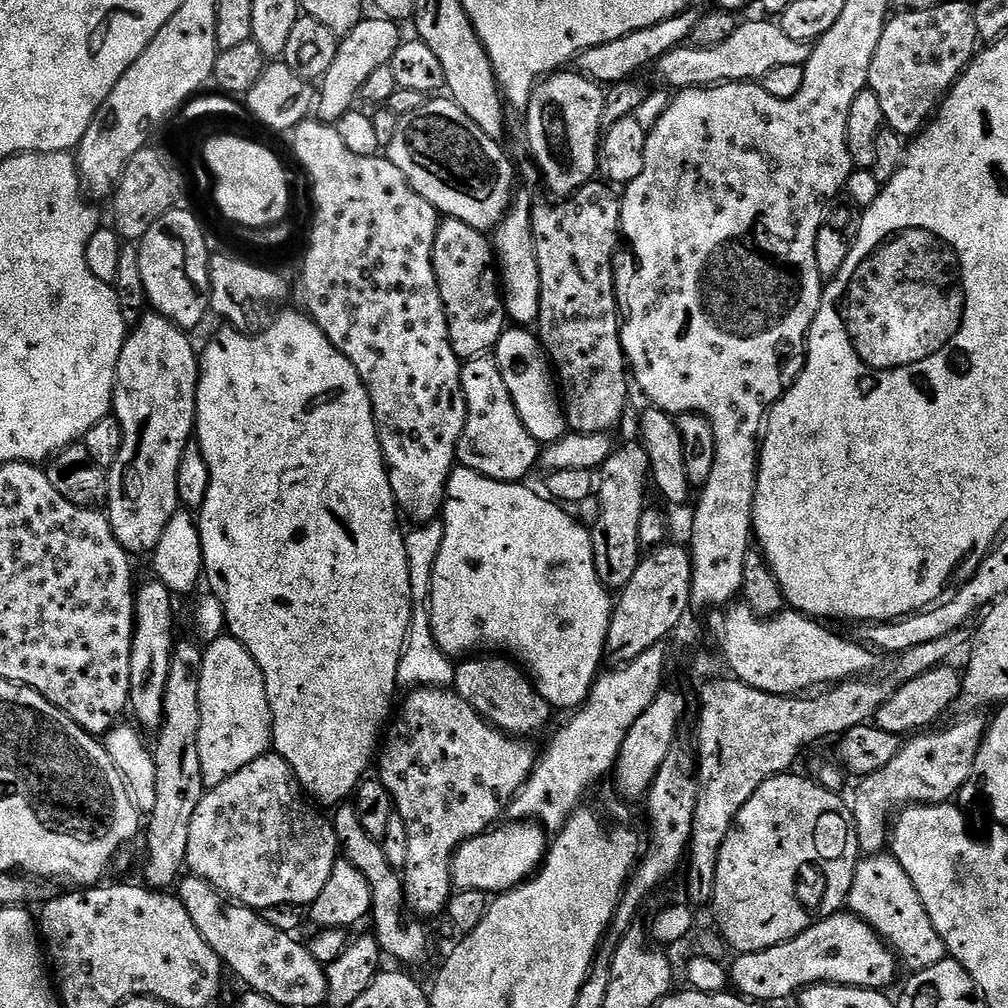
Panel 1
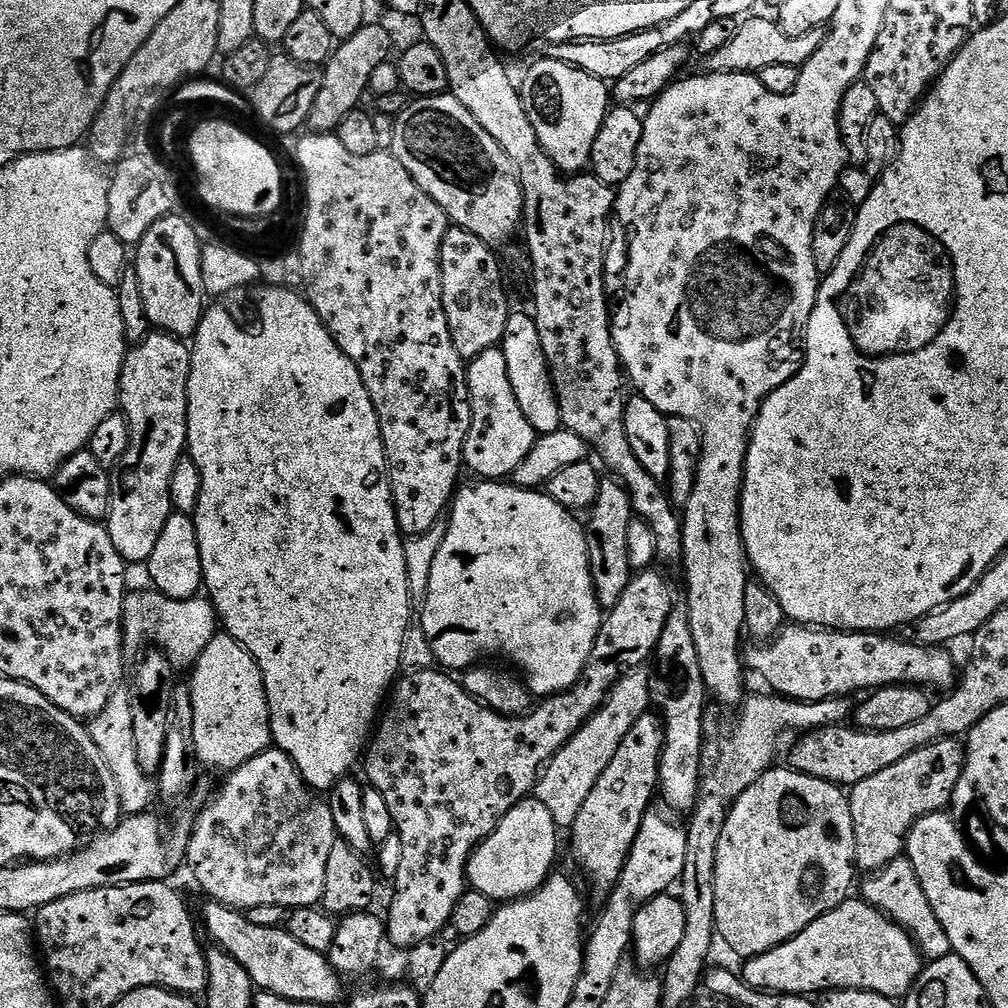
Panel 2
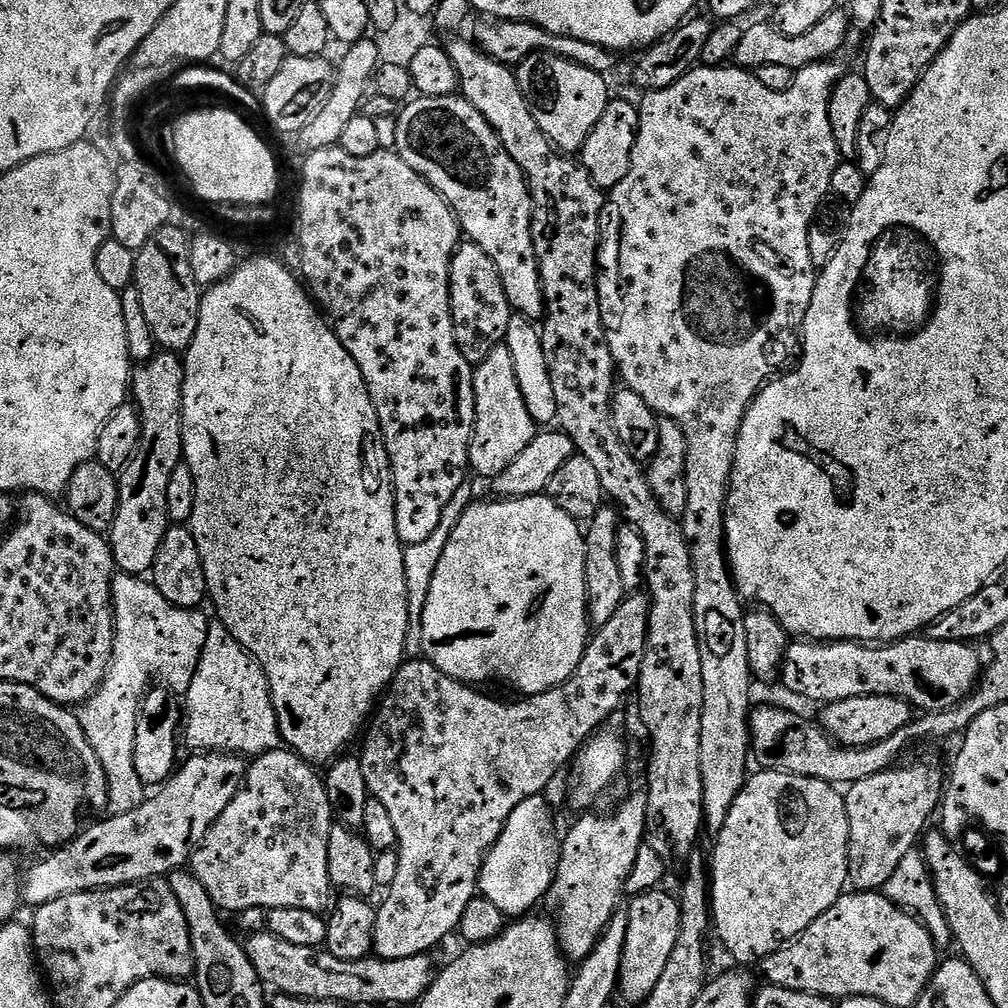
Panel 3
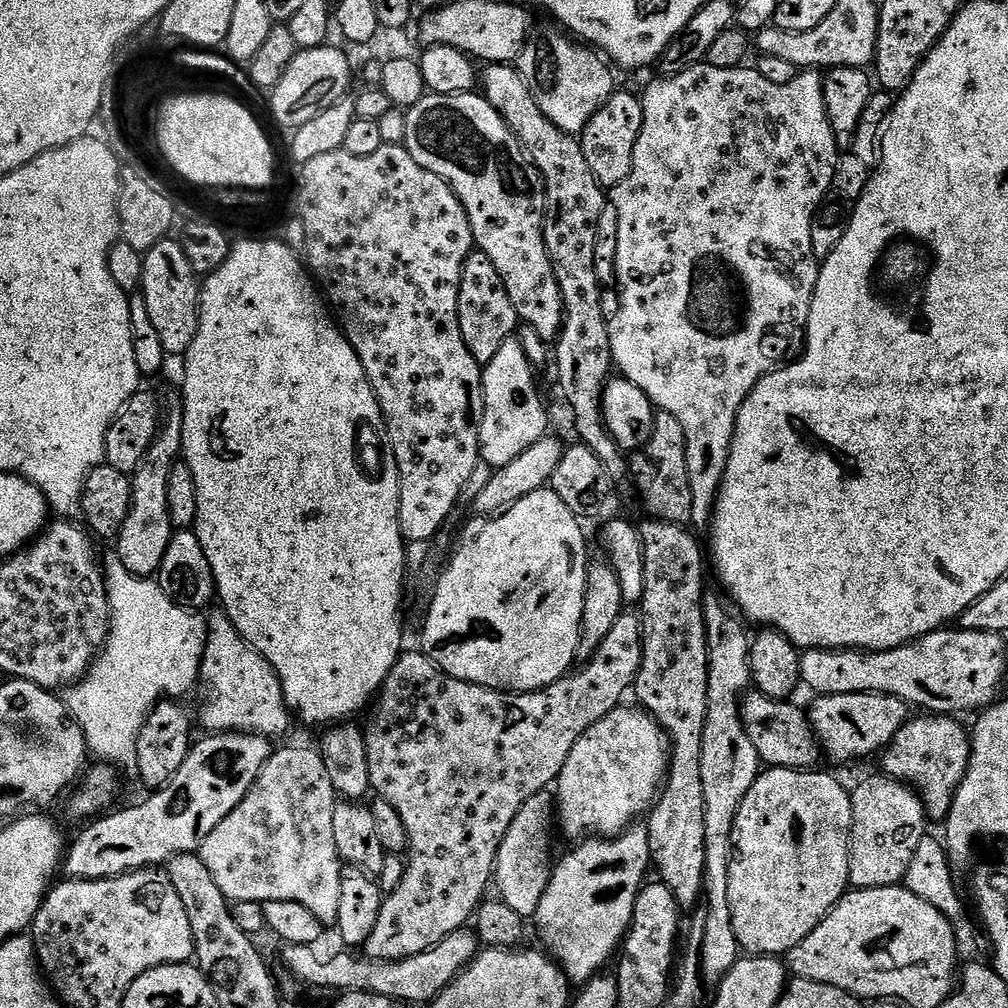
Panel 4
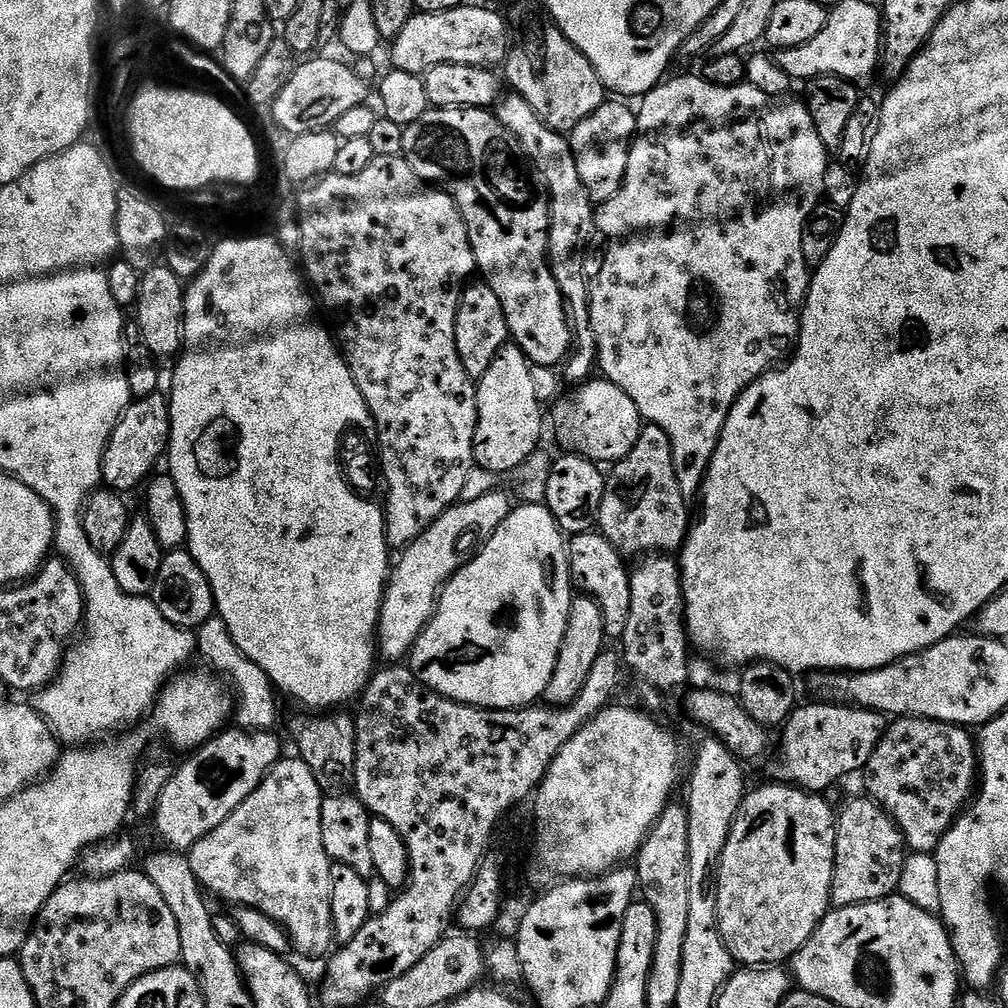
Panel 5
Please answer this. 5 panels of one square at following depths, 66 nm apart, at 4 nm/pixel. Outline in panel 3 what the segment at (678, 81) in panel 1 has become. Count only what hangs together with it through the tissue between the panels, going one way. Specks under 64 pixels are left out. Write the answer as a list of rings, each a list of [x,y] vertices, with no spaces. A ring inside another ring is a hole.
[[[834,10],[830,14],[826,14],[826,18],[822,18],[822,22],[818,22],[818,26],[814,26],[814,30],[806,30],[806,34],[801,36],[782,34],[771,23],[756,24],[753,28],[748,26],[744,28],[744,37],[738,46],[734,60],[739,67],[745,70],[755,70],[762,66],[788,66],[799,70],[811,64],[822,64],[836,58],[836,55],[843,50],[844,43],[848,40],[848,31],[851,28],[854,28],[854,24],[849,13],[847,11],[840,12],[840,10]]]

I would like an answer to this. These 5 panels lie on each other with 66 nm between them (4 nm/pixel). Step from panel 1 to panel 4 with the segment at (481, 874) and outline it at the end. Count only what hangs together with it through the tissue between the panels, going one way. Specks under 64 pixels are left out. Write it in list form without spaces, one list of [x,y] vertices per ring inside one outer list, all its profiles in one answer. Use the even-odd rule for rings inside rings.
[[[545,790],[534,794],[518,810],[514,822],[510,822],[510,830],[506,830],[506,838],[496,855],[496,870],[494,873],[494,888],[497,888],[499,899],[504,901],[510,910],[518,910],[518,914],[525,918],[535,917],[538,902],[542,902],[542,894],[546,894],[546,886],[552,877],[554,856],[552,860],[552,824],[554,828],[554,796],[551,791]]]

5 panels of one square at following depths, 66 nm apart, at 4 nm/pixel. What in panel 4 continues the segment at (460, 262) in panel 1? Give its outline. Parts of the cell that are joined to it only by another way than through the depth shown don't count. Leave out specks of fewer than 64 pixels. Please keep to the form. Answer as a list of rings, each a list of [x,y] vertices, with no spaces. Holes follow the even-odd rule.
[[[479,250],[470,253],[462,270],[458,326],[462,330],[466,350],[470,350],[470,354],[474,354],[474,358],[482,366],[488,364],[494,354],[498,354],[502,342],[513,336],[518,328],[514,302],[510,302],[510,294],[506,294],[506,286],[502,286],[502,278],[498,270],[494,270],[494,262],[490,262],[490,258],[486,258],[486,254]]]

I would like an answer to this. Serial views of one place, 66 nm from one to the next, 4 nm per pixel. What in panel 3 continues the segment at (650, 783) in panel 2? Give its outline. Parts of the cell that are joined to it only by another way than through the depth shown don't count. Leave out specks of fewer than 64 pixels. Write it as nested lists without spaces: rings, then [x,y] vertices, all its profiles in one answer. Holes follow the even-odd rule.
[[[643,791],[632,792],[620,805],[617,806],[613,812],[608,812],[605,816],[588,816],[592,814],[584,814],[580,821],[569,830],[568,833],[563,833],[562,843],[560,845],[560,861],[558,862],[558,870],[556,877],[552,883],[552,890],[550,893],[551,899],[556,899],[556,916],[554,915],[554,927],[556,930],[557,939],[560,941],[560,950],[564,953],[569,961],[579,962],[587,958],[594,950],[594,946],[600,941],[600,935],[608,928],[613,916],[617,915],[620,904],[620,896],[625,895],[624,887],[630,878],[630,870],[634,870],[634,858],[638,858],[638,850],[645,847],[646,840],[644,840],[644,827],[649,827],[650,821],[648,819],[648,798]]]

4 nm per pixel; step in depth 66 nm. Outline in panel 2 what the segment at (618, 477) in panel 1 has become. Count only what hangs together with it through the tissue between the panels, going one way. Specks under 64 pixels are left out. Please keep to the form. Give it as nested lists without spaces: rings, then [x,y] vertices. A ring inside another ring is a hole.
[[[615,478],[601,479],[596,503],[590,509],[586,520],[586,535],[588,537],[588,561],[592,585],[601,609],[610,610],[618,606],[618,598],[630,586],[634,575],[630,566],[629,531],[630,522],[634,518],[632,500],[623,484]]]

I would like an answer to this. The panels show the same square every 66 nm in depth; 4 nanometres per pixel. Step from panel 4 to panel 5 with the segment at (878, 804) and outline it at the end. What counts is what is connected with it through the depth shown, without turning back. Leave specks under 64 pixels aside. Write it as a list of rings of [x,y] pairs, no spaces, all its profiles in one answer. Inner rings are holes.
[[[856,800],[848,809],[845,810],[844,816],[842,812],[842,819],[838,824],[838,863],[836,865],[836,882],[832,886],[832,899],[836,902],[843,902],[844,904],[860,904],[865,900],[881,900],[883,896],[893,895],[900,887],[900,879],[904,873],[904,863],[908,861],[909,853],[904,852],[904,836],[900,833],[900,828],[875,804],[872,800]]]

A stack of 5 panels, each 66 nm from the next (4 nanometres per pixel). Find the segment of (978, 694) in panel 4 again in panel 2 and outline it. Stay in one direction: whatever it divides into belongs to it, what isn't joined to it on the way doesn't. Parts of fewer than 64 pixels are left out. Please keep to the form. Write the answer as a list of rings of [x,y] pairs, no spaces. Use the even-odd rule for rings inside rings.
[[[795,622],[789,623],[781,630],[780,635],[775,639],[761,643],[759,646],[752,646],[756,648],[747,649],[746,652],[746,664],[749,669],[752,668],[769,684],[773,693],[779,694],[790,700],[802,700],[805,702],[811,702],[813,700],[834,700],[837,698],[851,697],[851,692],[860,692],[863,688],[867,690],[875,690],[877,688],[887,688],[889,684],[902,684],[905,686],[915,686],[925,690],[933,690],[932,688],[944,688],[943,690],[951,690],[956,687],[958,683],[958,668],[956,672],[956,664],[952,661],[952,656],[943,647],[927,648],[924,644],[917,644],[915,642],[909,642],[907,644],[904,640],[888,640],[892,638],[881,638],[876,634],[869,634],[866,632],[837,632],[835,630],[829,630],[827,628],[813,628],[807,624],[797,624]]]

